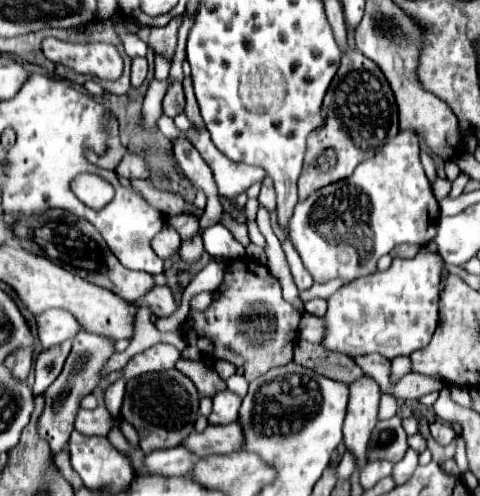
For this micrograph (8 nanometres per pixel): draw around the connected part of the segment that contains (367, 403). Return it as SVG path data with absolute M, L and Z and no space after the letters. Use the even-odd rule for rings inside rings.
M365 376L351 386L351 400L347 406L345 426L343 426L343 442L345 448L355 456L357 470L361 470L367 460L367 444L371 440L371 432L377 424L379 412L379 386L373 378Z

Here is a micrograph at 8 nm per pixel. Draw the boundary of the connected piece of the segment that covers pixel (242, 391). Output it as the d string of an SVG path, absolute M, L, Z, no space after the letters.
M233 374L231 378L227 378L227 388L239 396L245 396L247 394L247 386L249 382L245 380L243 374Z

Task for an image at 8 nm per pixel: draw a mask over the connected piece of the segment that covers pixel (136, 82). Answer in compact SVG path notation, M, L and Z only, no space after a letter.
M133 58L131 66L131 86L139 88L147 76L147 60L145 58Z

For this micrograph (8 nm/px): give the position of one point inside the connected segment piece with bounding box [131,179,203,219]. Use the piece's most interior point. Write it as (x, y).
(169, 204)

